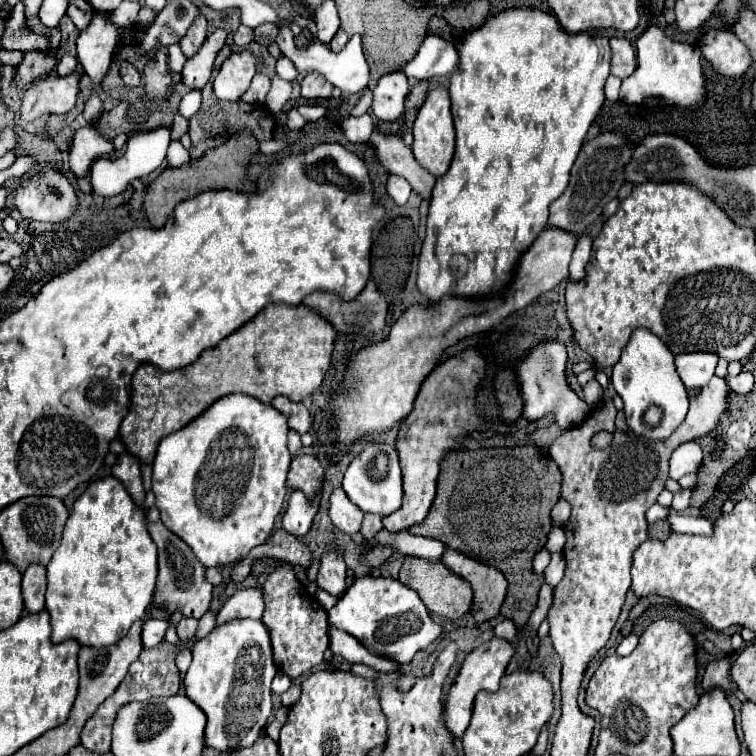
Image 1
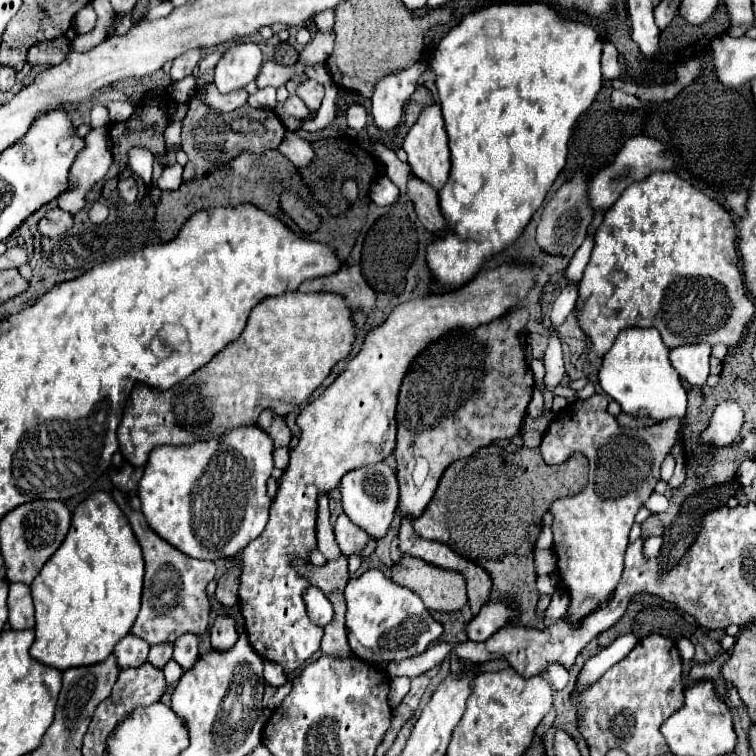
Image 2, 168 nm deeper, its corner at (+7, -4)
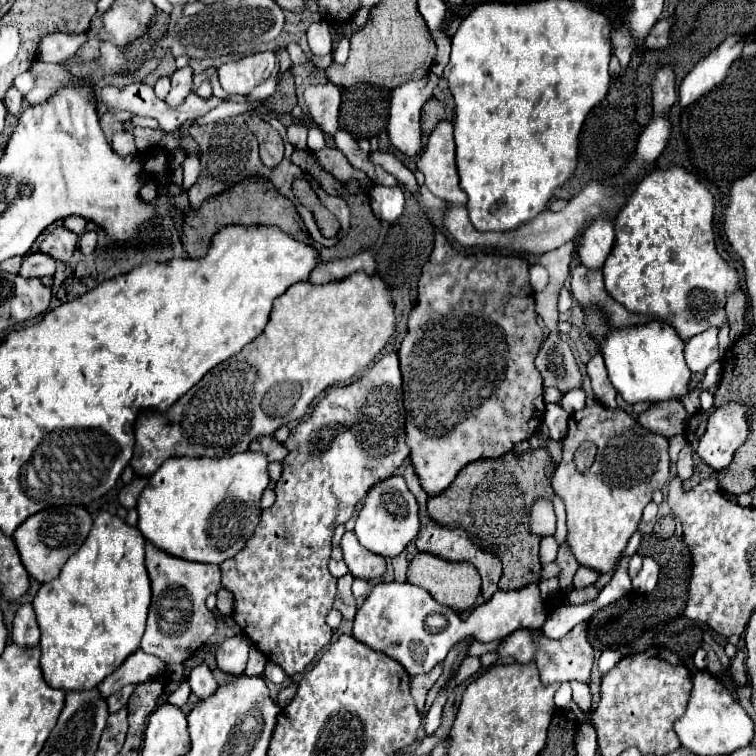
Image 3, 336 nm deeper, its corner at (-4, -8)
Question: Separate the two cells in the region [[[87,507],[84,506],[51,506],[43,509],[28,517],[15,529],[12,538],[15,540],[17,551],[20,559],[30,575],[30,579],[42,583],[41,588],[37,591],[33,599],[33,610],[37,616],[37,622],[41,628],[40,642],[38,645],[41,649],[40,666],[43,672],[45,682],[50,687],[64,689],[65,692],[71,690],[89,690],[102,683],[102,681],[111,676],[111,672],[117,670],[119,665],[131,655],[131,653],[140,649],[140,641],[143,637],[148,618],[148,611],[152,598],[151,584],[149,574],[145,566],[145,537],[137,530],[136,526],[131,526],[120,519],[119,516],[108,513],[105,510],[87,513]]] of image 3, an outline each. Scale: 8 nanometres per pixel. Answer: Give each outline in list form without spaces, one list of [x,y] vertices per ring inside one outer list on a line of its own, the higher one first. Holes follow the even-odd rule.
[[[51,506],[28,517],[15,529],[15,540],[20,559],[30,579],[45,584],[59,577],[63,564],[71,558],[90,534],[93,513],[84,506]]]
[[[105,510],[95,511],[93,513],[90,534],[87,535],[86,542],[63,564],[59,577],[41,585],[41,588],[37,591],[37,595],[35,595],[32,601],[32,605],[37,616],[37,622],[41,628],[40,642],[38,643],[41,649],[40,666],[47,685],[56,689],[64,689],[65,692],[93,689],[93,687],[100,685],[105,678],[111,676],[111,672],[117,670],[119,665],[122,665],[123,661],[131,653],[140,649],[140,641],[145,632],[152,598],[149,574],[145,566],[145,542],[145,537],[137,530],[136,526],[127,524],[124,519],[120,519],[119,516],[108,513]]]

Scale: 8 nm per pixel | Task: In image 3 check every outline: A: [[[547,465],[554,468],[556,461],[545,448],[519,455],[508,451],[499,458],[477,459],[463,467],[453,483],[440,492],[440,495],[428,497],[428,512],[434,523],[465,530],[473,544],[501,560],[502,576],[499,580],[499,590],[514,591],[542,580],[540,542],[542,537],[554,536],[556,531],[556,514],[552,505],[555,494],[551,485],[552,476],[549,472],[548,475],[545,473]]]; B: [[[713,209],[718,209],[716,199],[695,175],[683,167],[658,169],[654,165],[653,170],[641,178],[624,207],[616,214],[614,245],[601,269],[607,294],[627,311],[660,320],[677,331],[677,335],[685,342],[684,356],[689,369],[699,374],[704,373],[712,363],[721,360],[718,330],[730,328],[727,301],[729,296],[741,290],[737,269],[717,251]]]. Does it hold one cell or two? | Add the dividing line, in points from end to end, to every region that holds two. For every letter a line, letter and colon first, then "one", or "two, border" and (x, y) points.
A: two, border (551, 502), (546, 498), (538, 498), (530, 506), (528, 528), (541, 538)
B: two, border (717, 330), (714, 327), (708, 328), (694, 334), (685, 342)

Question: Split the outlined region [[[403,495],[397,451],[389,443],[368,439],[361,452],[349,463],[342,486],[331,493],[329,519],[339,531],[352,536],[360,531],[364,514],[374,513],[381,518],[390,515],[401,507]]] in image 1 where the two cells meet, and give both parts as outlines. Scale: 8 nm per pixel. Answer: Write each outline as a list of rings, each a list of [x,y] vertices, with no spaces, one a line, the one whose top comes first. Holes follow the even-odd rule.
[[[374,438],[366,440],[361,452],[348,465],[342,488],[351,502],[364,514],[374,513],[382,518],[397,511],[401,507],[404,492],[400,461],[395,448],[389,443],[376,441]]]
[[[342,486],[333,489],[329,499],[329,519],[339,531],[347,535],[355,535],[360,531],[363,511],[351,502]]]

